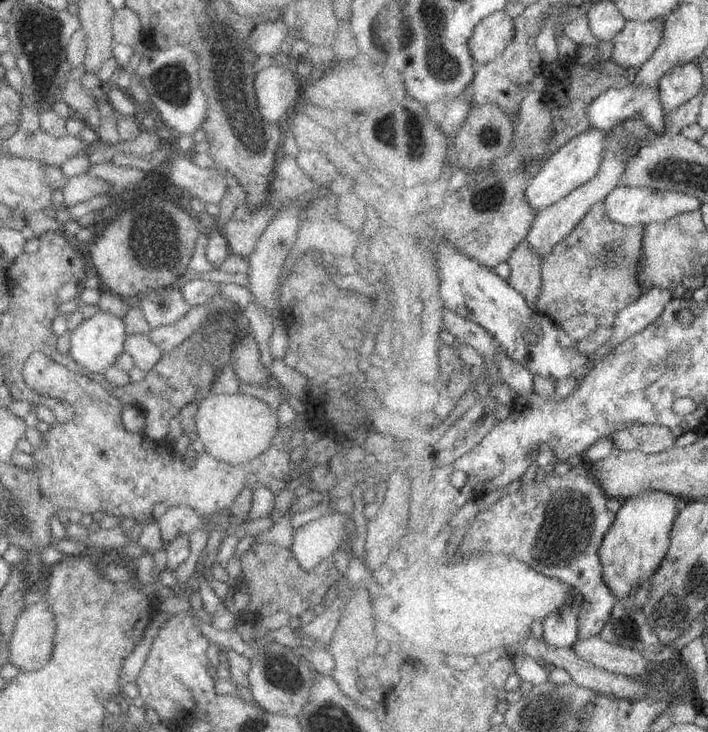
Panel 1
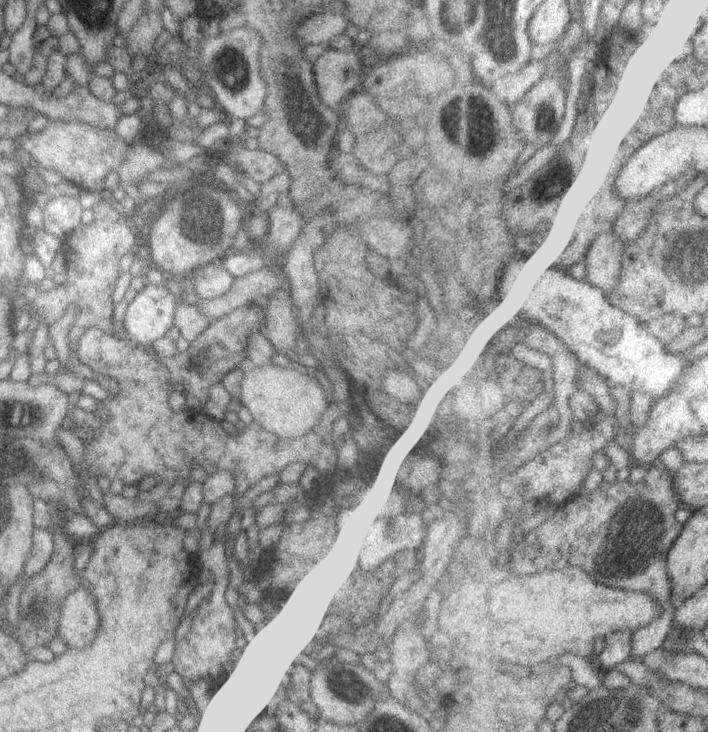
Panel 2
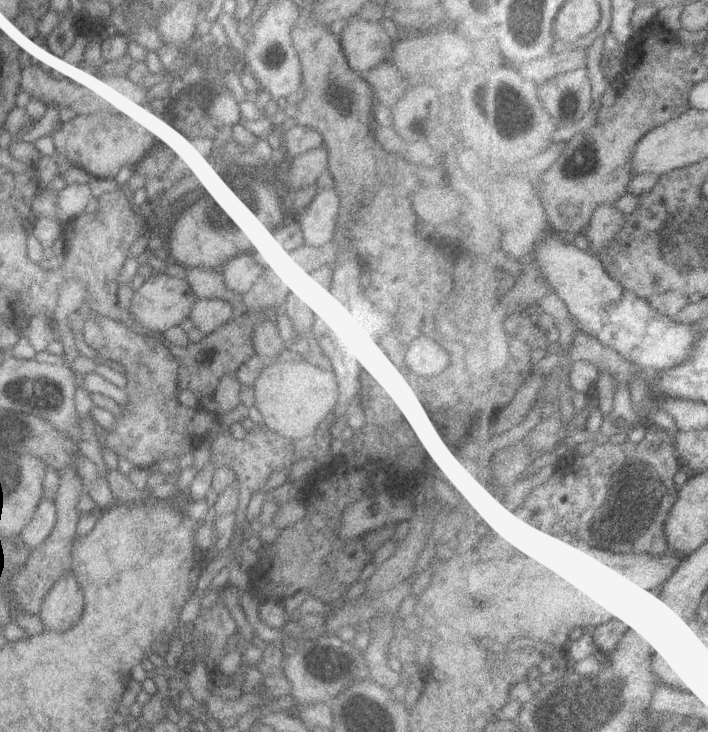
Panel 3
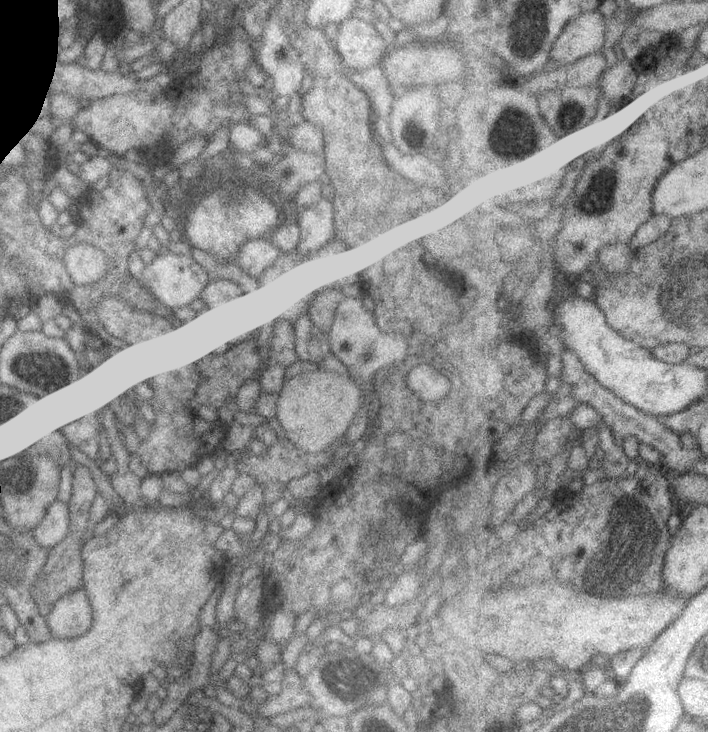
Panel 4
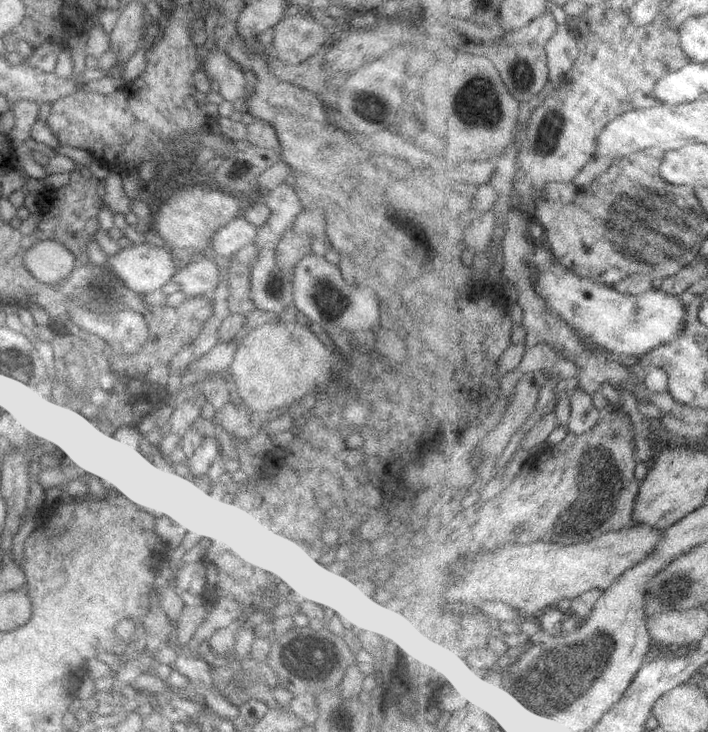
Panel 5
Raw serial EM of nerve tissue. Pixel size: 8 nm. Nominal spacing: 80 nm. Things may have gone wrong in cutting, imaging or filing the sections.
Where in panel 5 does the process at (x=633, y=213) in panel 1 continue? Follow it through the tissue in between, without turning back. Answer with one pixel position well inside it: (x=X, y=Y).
(x=695, y=166)

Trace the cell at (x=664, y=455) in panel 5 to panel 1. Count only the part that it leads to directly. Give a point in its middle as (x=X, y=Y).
(x=636, y=547)

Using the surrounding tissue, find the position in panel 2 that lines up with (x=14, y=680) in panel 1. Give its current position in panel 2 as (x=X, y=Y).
(x=65, y=653)

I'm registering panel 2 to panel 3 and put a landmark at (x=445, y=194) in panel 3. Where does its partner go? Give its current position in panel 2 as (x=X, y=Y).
(x=407, y=231)

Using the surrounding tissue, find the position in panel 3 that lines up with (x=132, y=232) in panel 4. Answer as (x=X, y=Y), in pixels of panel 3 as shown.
(x=122, y=258)

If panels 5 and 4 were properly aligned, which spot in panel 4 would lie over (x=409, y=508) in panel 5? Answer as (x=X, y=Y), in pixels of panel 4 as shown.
(x=449, y=541)

